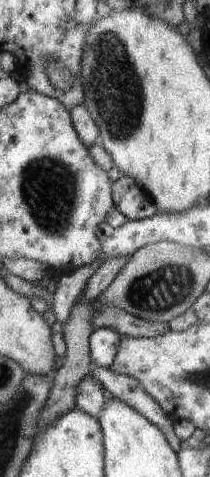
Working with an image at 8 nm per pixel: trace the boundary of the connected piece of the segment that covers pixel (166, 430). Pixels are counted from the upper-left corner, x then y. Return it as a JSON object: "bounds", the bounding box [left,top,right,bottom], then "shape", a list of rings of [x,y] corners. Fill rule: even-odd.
{"bounds":[91,364,183,454],"shape":[[[91,364],[91,372],[92,376],[96,380],[100,380],[102,386],[109,390],[114,397],[126,402],[130,408],[134,408],[152,424],[155,424],[162,431],[174,452],[178,454],[183,449],[180,447],[181,440],[174,433],[172,418],[168,418],[164,409],[160,408],[140,388],[140,384],[136,380],[130,378],[130,376],[114,374],[109,368],[102,368],[102,366],[96,366],[96,364]]]}

